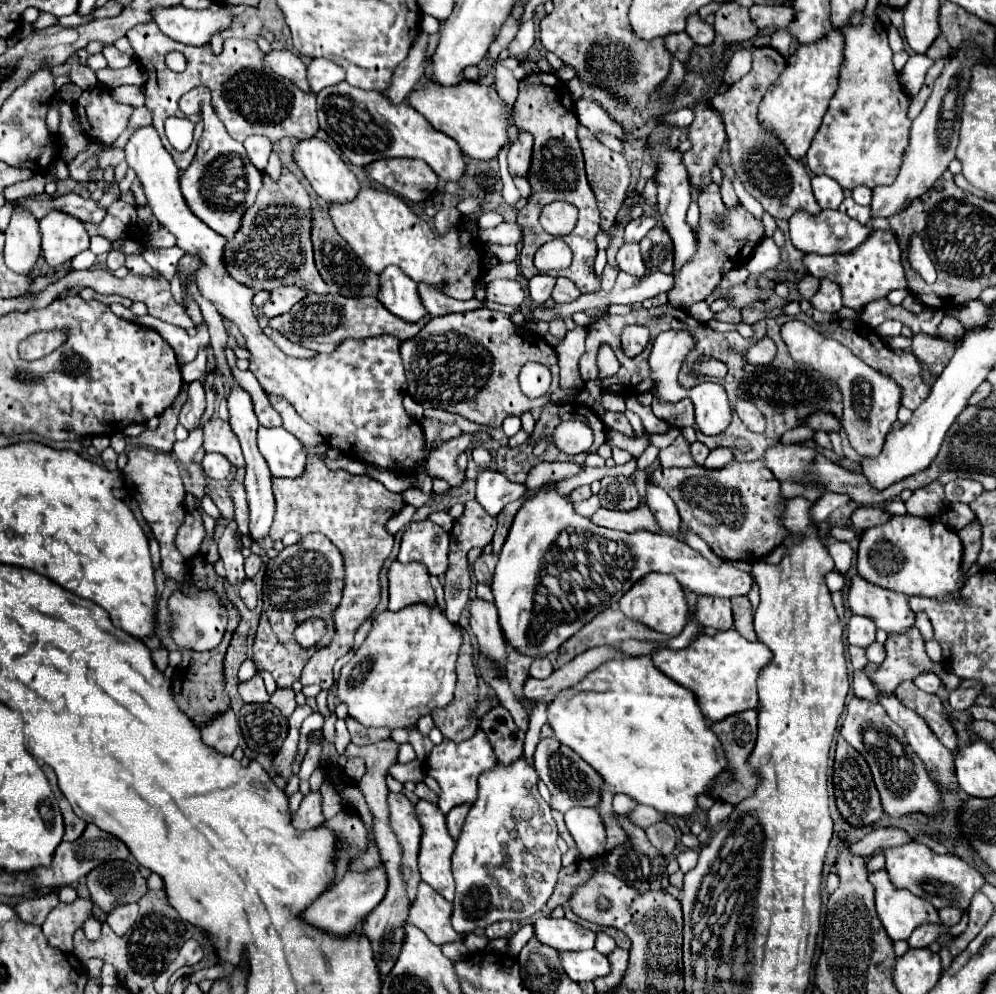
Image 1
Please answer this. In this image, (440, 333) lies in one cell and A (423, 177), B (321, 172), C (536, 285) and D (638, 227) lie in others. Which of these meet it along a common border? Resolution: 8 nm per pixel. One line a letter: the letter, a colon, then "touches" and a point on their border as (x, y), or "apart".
A: apart
B: apart
C: apart
D: apart

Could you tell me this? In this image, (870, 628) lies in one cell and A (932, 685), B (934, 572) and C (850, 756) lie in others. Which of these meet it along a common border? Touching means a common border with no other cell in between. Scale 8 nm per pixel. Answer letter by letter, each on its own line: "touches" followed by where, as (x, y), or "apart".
A: apart
B: apart
C: apart

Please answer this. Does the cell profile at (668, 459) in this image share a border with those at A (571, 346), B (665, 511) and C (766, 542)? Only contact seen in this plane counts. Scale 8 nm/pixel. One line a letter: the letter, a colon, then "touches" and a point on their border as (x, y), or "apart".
A: apart
B: apart
C: touches (677, 467)

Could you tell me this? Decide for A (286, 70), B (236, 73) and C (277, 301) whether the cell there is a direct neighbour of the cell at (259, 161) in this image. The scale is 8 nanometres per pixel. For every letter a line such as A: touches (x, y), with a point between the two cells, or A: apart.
A: apart
B: touches (258, 135)
C: apart

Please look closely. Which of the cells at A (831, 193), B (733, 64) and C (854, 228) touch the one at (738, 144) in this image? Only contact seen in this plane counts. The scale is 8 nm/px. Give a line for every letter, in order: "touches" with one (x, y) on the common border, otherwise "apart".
A: touches (814, 195)
B: touches (749, 70)
C: touches (805, 212)

